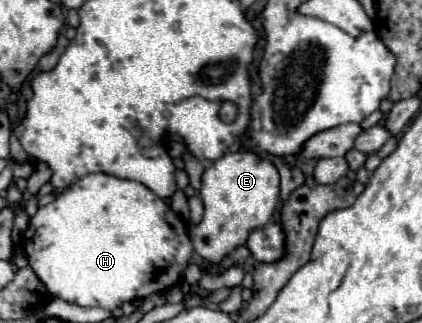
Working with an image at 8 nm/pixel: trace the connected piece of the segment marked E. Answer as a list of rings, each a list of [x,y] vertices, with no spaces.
[[[228,152],[222,158],[218,158],[212,166],[208,166],[204,170],[204,176],[202,176],[200,198],[204,202],[204,218],[202,218],[200,224],[188,228],[190,240],[194,242],[194,250],[206,262],[218,266],[232,250],[236,250],[240,246],[246,246],[246,240],[248,240],[252,230],[264,228],[270,222],[272,212],[278,204],[278,192],[280,192],[280,178],[278,178],[276,166],[270,160],[260,158],[252,152],[234,152],[234,154]]]

